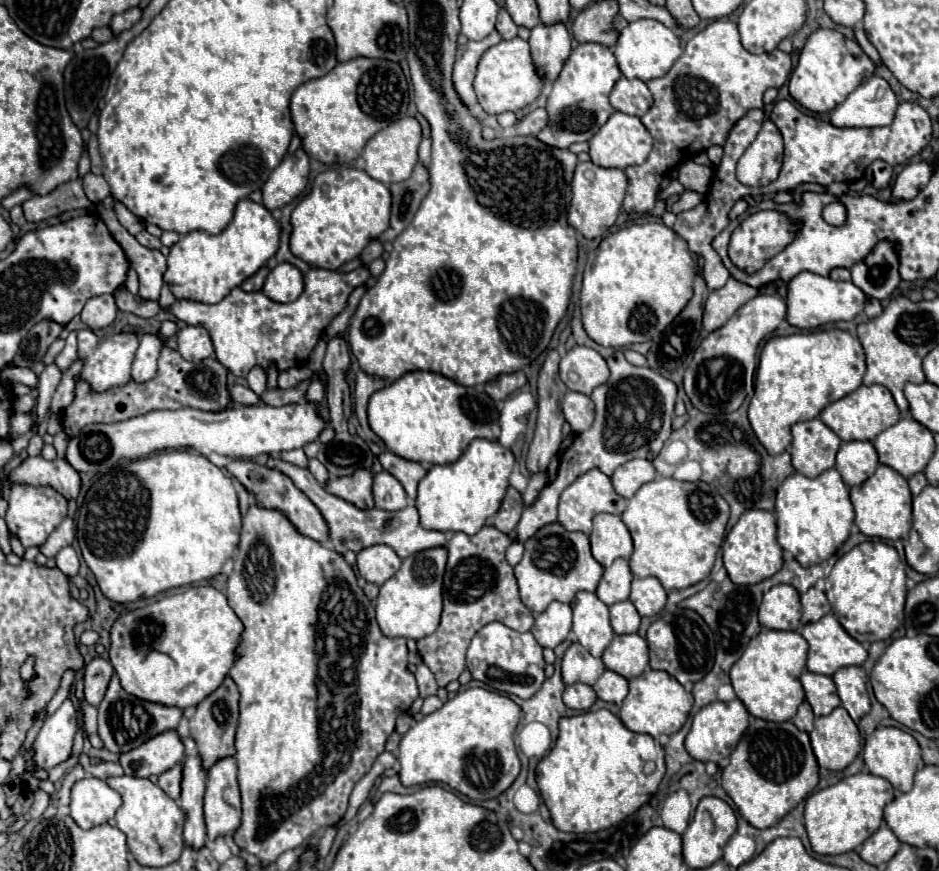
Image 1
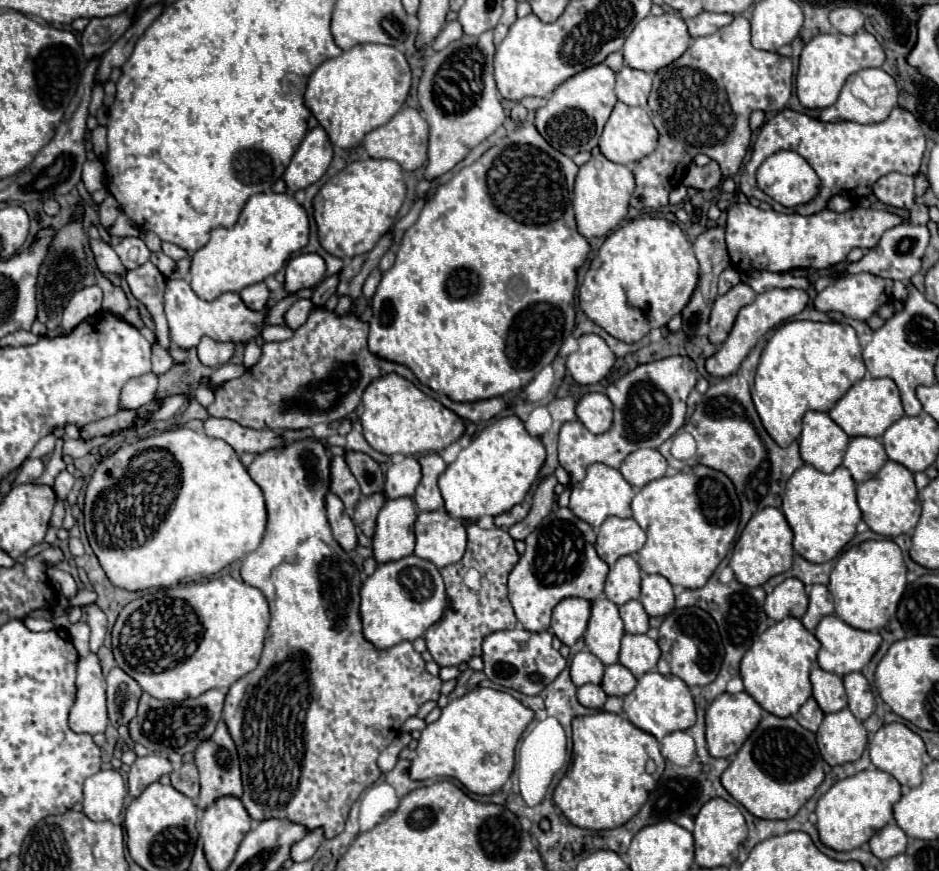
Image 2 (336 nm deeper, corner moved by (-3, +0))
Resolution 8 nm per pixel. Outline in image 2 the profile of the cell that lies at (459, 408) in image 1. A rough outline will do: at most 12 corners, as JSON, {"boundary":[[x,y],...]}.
{"boundary":[[391,373],[363,393],[383,455],[439,453],[465,421]]}

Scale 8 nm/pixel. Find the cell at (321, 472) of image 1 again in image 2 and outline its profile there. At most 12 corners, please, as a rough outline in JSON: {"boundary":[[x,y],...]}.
{"boundary":[[343,457],[331,459],[329,491],[353,509],[359,485]]}

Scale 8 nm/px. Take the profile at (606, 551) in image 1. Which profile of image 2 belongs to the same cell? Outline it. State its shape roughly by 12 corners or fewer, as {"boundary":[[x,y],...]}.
{"boundary":[[607,517],[595,549],[607,565],[641,551],[645,533],[635,519]]}

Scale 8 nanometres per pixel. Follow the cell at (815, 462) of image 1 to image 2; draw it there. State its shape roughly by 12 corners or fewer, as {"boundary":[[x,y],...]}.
{"boundary":[[807,411],[801,459],[835,471],[847,433],[821,411]]}

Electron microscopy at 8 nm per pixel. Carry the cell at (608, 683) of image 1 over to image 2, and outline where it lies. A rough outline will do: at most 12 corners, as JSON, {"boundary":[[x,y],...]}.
{"boundary":[[621,663],[605,667],[601,687],[625,697],[637,679]]}

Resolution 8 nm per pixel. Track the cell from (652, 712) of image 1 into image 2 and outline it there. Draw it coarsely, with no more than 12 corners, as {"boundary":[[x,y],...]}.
{"boundary":[[657,671],[639,677],[623,711],[663,739],[695,723],[689,687]]}

